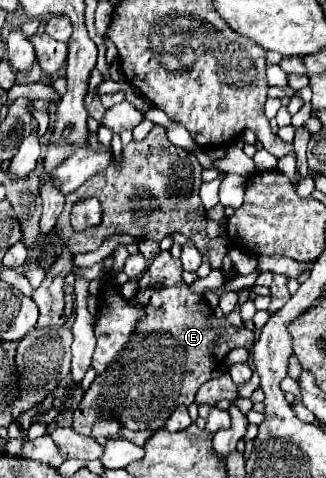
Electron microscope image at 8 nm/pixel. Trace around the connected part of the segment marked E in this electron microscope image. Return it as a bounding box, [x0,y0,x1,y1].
[73,251,253,437]

